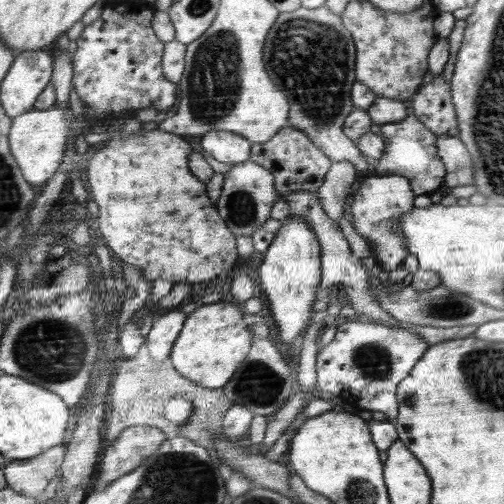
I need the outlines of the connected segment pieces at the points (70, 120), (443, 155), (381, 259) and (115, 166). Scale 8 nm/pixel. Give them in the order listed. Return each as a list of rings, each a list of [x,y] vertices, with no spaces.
[[[52,106],[47,110],[28,111],[18,116],[12,122],[11,130],[11,148],[12,154],[15,155],[16,164],[21,168],[23,178],[33,186],[45,185],[54,177],[60,161],[64,158],[64,152],[67,152],[68,139],[72,139],[72,131],[76,134],[82,134],[84,121],[76,122],[74,114],[70,109],[60,109]]]
[[[436,135],[436,150],[440,159],[447,166],[446,186],[451,189],[455,186],[474,184],[472,156],[463,142],[456,135]]]
[[[399,175],[366,176],[358,191],[354,193],[351,210],[348,212],[352,214],[352,226],[361,238],[366,238],[370,244],[374,242],[372,252],[375,252],[376,260],[386,272],[396,270],[408,256],[398,221],[404,213],[412,210],[415,196],[411,183]]]
[[[141,127],[136,133],[122,134],[120,138],[110,138],[110,140],[104,142],[104,148],[96,152],[89,160],[90,165],[88,166],[87,174],[90,188],[92,189],[92,195],[89,199],[96,202],[99,208],[99,227],[97,234],[103,236],[106,245],[112,250],[112,255],[117,260],[137,267],[141,270],[142,277],[149,278],[153,281],[164,279],[170,280],[170,282],[175,284],[206,282],[212,280],[212,278],[216,278],[216,276],[224,272],[224,270],[233,270],[240,263],[238,238],[236,238],[232,230],[228,229],[228,225],[224,222],[224,218],[220,216],[218,208],[212,205],[212,198],[208,197],[207,194],[207,186],[200,182],[200,180],[188,170],[186,156],[188,156],[190,151],[194,151],[193,148],[190,150],[190,144],[184,142],[180,136],[174,136],[172,132],[164,132],[164,130],[160,129],[146,130]]]

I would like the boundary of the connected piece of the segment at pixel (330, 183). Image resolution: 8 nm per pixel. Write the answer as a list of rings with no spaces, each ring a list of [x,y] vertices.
[[[333,162],[323,184],[316,191],[324,210],[334,220],[334,224],[338,224],[343,213],[347,213],[344,210],[344,202],[356,179],[354,166],[350,162]]]

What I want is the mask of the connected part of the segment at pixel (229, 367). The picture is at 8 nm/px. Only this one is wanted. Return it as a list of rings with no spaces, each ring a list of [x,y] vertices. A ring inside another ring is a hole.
[[[226,298],[212,304],[198,303],[188,313],[187,323],[172,348],[170,360],[184,378],[207,389],[222,389],[252,346],[252,332],[242,322],[244,312],[226,304]]]

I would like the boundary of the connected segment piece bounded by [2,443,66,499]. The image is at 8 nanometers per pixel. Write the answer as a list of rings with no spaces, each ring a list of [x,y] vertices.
[[[60,443],[60,446],[52,446],[38,457],[24,461],[9,460],[2,468],[7,487],[24,496],[35,499],[43,497],[44,488],[54,476],[59,474],[59,468],[65,456],[66,444]]]

